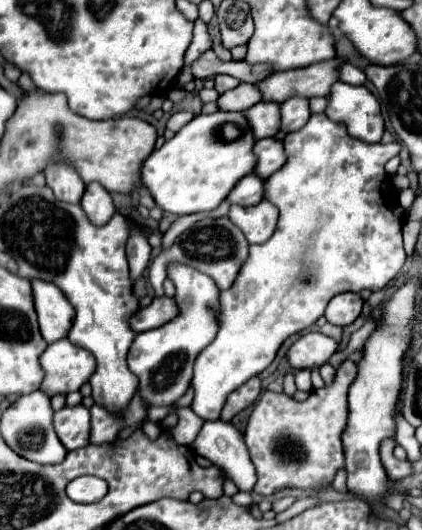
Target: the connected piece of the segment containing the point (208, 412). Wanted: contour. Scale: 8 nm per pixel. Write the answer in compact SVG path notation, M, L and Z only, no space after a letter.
M325 113L311 115L307 125L295 133L289 133L283 143L287 163L265 181L265 199L279 209L277 229L263 245L249 247L249 259L243 263L243 273L237 275L233 287L221 291L217 337L199 353L195 361L195 373L191 379L195 397L191 409L207 421L219 419L229 393L267 369L281 343L287 337L311 327L325 313L331 297L343 291L379 291L391 279L395 279L405 263L401 235L401 219L405 211L395 211L399 207L397 191L393 189L391 201L391 195L387 193L389 179L385 173L385 163L401 151L399 143L383 145L353 139L343 123L331 121Z

